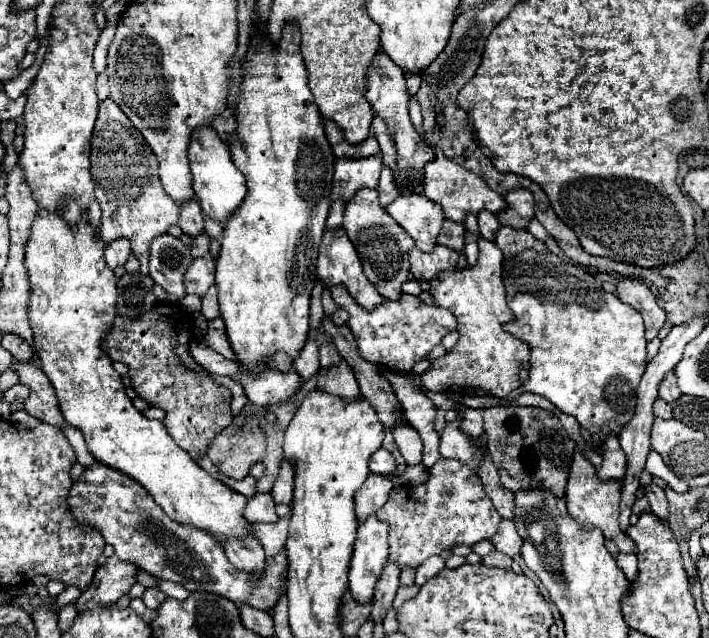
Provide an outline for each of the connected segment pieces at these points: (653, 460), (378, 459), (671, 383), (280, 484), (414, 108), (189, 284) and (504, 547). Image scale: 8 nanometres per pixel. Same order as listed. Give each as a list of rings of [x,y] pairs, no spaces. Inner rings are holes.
[[[652,450],[650,452],[650,456],[648,456],[648,460],[646,460],[646,470],[652,474],[652,476],[658,476],[658,478],[662,478],[674,492],[680,492],[680,494],[684,494],[684,492],[688,492],[690,488],[688,488],[688,484],[684,482],[684,480],[680,480],[666,464],[664,464],[664,460]]]
[[[380,448],[380,450],[376,450],[376,452],[370,456],[368,468],[370,468],[370,472],[374,472],[374,474],[382,474],[382,476],[384,476],[384,474],[394,472],[396,462],[394,462],[394,456],[392,456],[388,450]]]
[[[668,372],[666,378],[660,382],[660,386],[658,386],[658,396],[660,396],[662,400],[666,400],[666,402],[674,402],[674,400],[678,400],[678,398],[682,396],[682,392],[680,392],[680,388],[678,388],[678,384],[676,384],[676,374],[674,374],[674,372]]]
[[[284,458],[282,468],[278,472],[278,478],[272,488],[272,498],[276,504],[290,504],[292,502],[292,490],[294,490],[294,464]]]
[[[413,96],[409,98],[409,114],[412,124],[414,125],[416,131],[424,138],[424,131],[422,128],[422,114],[421,107],[417,99]]]
[[[206,252],[202,258],[196,258],[190,266],[190,272],[186,272],[186,290],[188,294],[204,296],[206,290],[214,284],[214,258],[210,252]]]
[[[502,520],[502,524],[498,526],[498,532],[492,536],[490,542],[494,544],[494,548],[496,548],[498,552],[508,554],[510,558],[514,558],[514,556],[520,554],[522,538],[518,536],[518,532],[516,532],[512,520]]]

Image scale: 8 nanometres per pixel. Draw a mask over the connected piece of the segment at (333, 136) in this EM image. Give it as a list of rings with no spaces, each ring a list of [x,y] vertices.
[[[324,120],[324,128],[326,128],[326,136],[328,136],[330,144],[336,148],[340,144],[340,128],[332,120]]]

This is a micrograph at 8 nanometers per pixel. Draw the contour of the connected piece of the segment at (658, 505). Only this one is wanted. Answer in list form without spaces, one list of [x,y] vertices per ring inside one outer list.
[[[652,482],[642,486],[642,488],[644,488],[644,494],[646,494],[648,502],[650,502],[650,510],[654,514],[658,514],[662,520],[666,520],[668,518],[668,500],[666,500],[664,490],[660,486],[652,484]]]

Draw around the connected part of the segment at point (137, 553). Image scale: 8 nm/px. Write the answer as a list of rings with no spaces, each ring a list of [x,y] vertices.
[[[94,464],[84,470],[82,478],[74,482],[70,490],[68,504],[80,524],[90,524],[100,530],[104,540],[114,546],[118,558],[138,564],[154,578],[182,584],[190,592],[212,592],[234,604],[250,604],[264,612],[272,612],[278,600],[286,594],[286,550],[280,550],[274,558],[266,558],[264,572],[258,582],[254,582],[250,572],[242,572],[226,560],[220,544],[212,536],[168,518],[140,484],[104,464]]]

